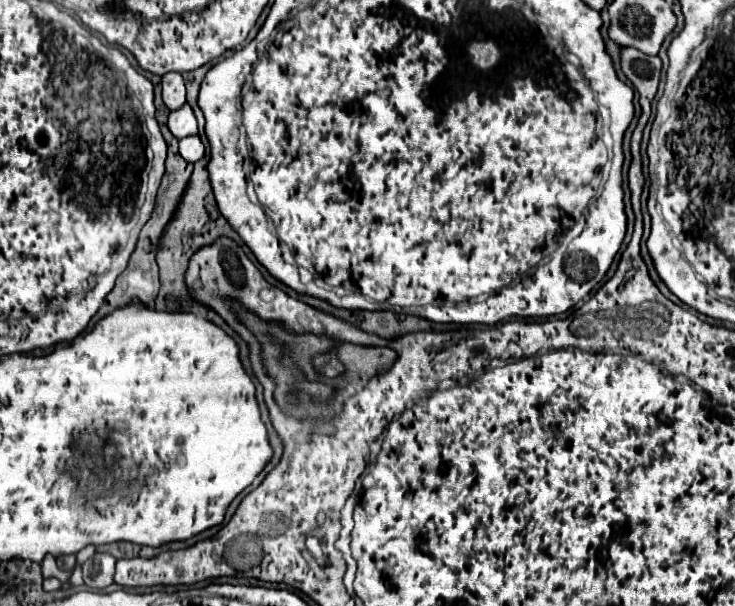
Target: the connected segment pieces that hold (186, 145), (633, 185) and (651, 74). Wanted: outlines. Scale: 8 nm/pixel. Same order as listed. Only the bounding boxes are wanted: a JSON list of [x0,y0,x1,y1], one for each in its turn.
[[180,136,204,162],[628,154,644,226],[622,48,662,116]]

